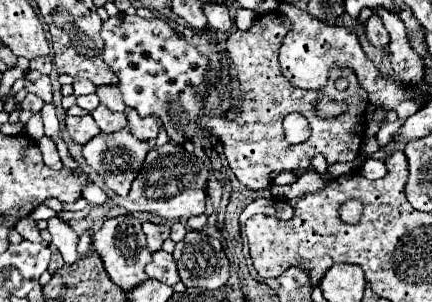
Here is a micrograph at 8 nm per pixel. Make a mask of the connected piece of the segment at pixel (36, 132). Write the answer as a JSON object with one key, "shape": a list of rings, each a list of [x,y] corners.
{"shape":[[[36,113],[36,115],[30,117],[30,121],[28,121],[28,125],[26,125],[26,131],[28,131],[30,139],[34,139],[36,143],[44,137],[44,125],[42,125],[42,117],[40,117],[40,113]]]}

